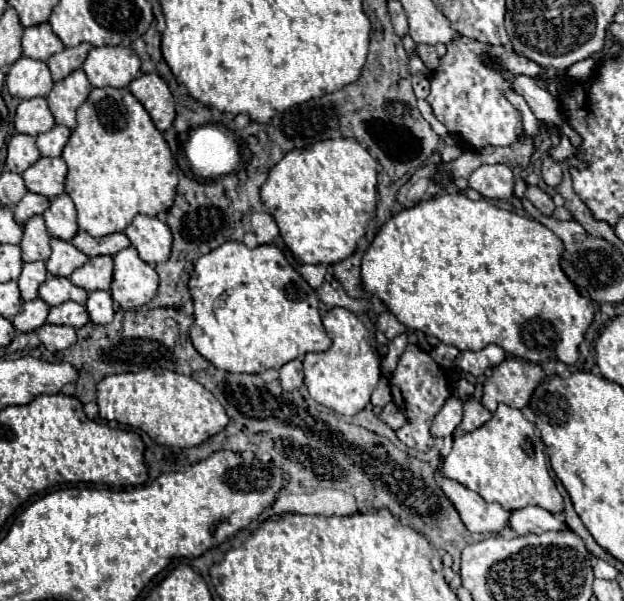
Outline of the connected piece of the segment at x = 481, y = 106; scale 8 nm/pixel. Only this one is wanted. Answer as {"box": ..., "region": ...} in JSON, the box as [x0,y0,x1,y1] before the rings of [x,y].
{"box":[427,37,543,151],"region":[[[463,37],[459,43],[447,45],[447,55],[441,59],[439,69],[431,77],[431,93],[427,101],[431,103],[435,117],[449,129],[449,133],[457,135],[473,151],[483,149],[485,143],[509,145],[521,131],[519,111],[513,109],[513,105],[503,97],[503,91],[511,85],[499,73],[495,73],[489,63],[483,63],[479,55],[499,57],[501,65],[511,73],[525,73],[537,79],[543,71],[537,63],[525,59],[523,55],[507,51],[505,47],[491,47],[467,37]]]}

